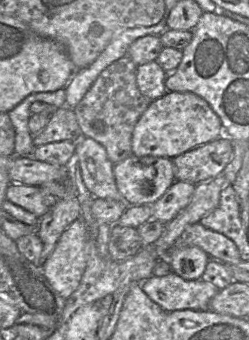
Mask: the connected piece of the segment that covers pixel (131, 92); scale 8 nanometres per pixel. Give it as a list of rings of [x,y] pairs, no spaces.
[[[128,55],[118,59],[98,75],[82,100],[74,107],[82,135],[100,143],[113,164],[132,154],[134,127],[153,101],[140,92],[136,83],[136,70],[137,65]]]

